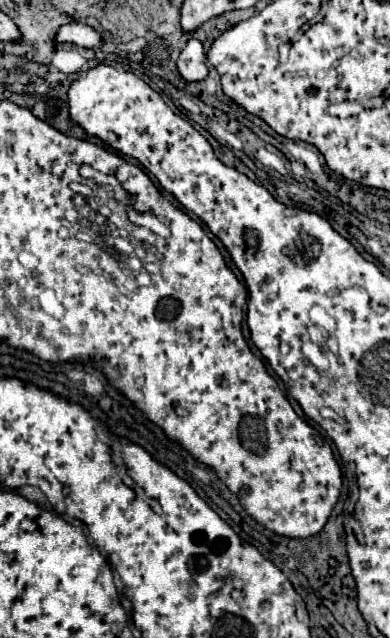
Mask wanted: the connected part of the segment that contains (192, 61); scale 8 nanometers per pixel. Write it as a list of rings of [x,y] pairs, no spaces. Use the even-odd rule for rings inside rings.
[[[190,40],[186,48],[180,52],[180,58],[176,62],[180,76],[186,82],[198,82],[204,80],[208,74],[208,64],[206,64],[206,54],[202,48],[202,42]]]

